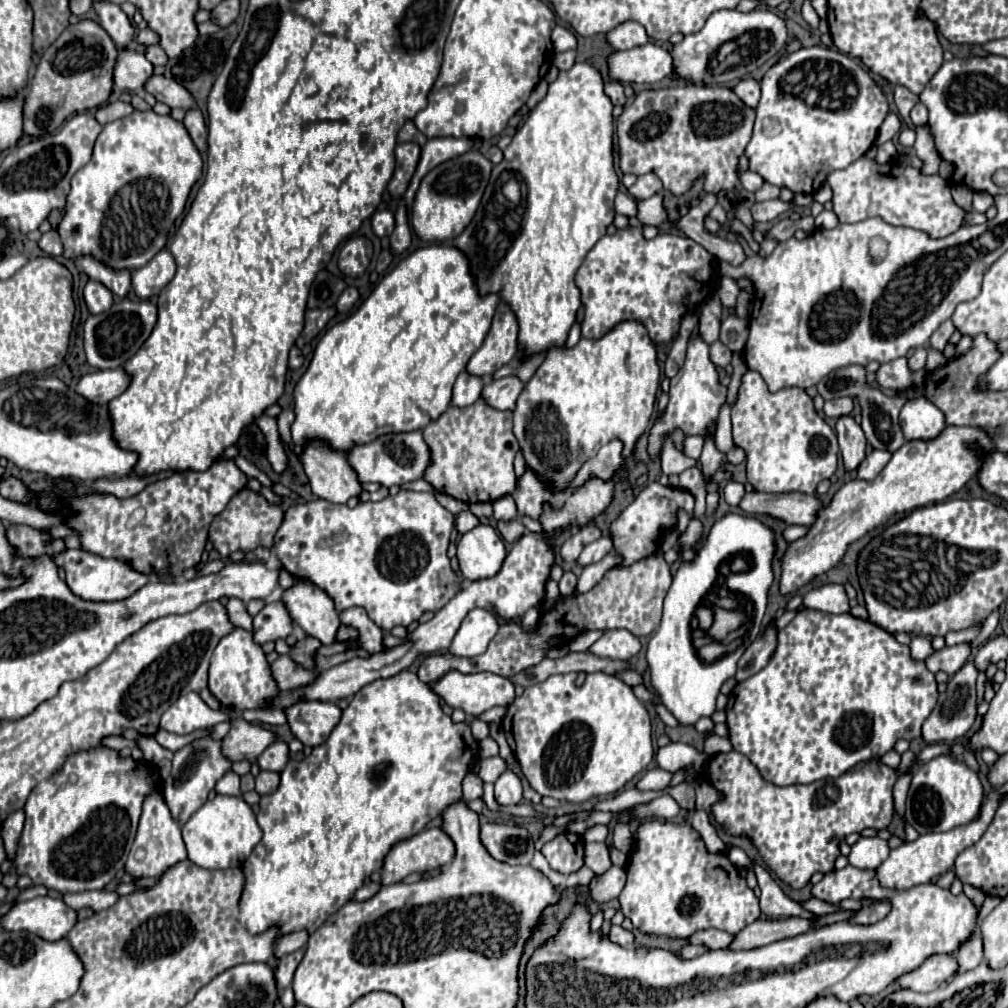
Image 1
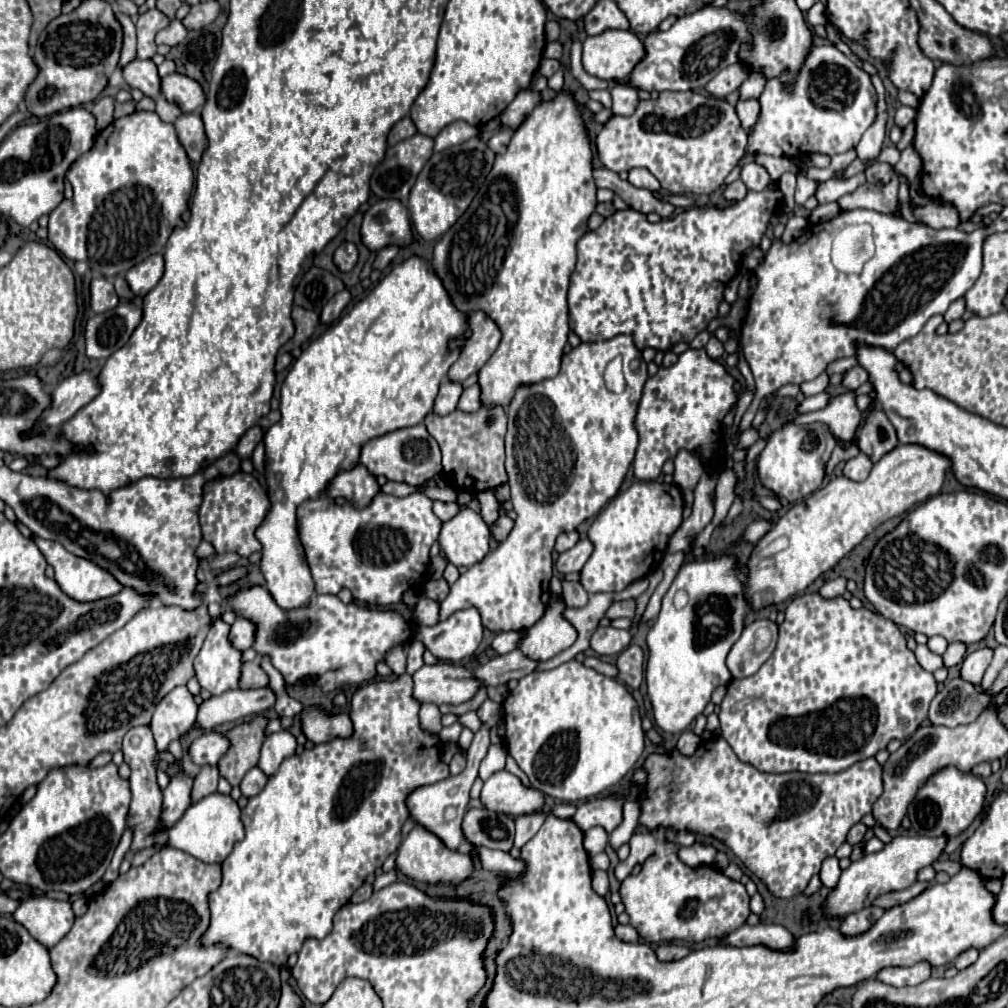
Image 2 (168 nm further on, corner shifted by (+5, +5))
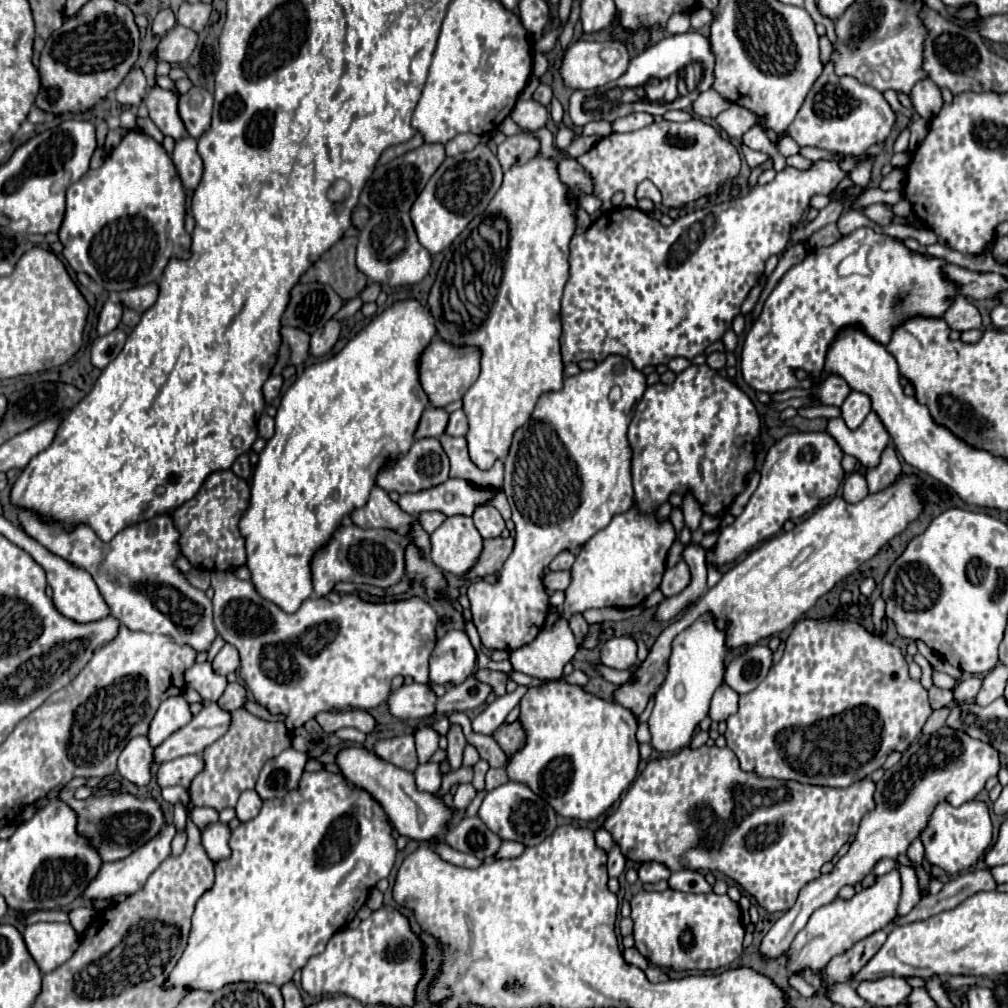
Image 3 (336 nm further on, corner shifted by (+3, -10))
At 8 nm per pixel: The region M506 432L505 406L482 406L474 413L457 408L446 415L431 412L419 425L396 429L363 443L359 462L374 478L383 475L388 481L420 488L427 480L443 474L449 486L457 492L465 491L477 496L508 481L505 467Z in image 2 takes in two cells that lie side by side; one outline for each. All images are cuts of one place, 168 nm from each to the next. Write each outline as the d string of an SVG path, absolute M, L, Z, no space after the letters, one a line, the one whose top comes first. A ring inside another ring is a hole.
M505 406L481 407L474 413L455 409L452 413L426 415L423 425L428 434L438 442L441 451L443 476L457 492L478 493L494 490L508 481L505 467L505 436L507 432L507 410Z
M423 423L396 429L396 431L386 433L381 437L374 437L367 443L363 443L359 462L374 478L383 475L388 481L407 483L407 485L420 488L427 480L443 474L438 442L428 434Z

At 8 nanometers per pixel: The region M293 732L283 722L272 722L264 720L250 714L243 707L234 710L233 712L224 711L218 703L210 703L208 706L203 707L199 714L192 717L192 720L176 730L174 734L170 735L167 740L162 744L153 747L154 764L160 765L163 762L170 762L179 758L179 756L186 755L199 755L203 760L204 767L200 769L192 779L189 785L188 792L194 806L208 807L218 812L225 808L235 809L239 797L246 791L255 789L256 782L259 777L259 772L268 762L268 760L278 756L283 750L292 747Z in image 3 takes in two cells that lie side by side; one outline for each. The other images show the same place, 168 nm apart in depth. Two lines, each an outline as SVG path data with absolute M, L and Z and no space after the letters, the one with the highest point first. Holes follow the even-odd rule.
M218 703L203 707L192 720L176 730L162 744L153 747L154 764L170 762L186 755L200 755L212 742L216 742L229 728L230 714L222 710Z
M243 707L229 712L229 728L224 735L220 736L216 742L212 742L207 748L204 748L200 752L201 760L203 760L204 767L200 769L192 779L189 785L188 792L194 806L208 807L218 812L225 808L235 809L236 803L239 797L246 791L255 789L256 782L259 777L259 772L268 762L268 760L278 756L283 750L287 750L292 747L293 732L283 722L272 722L270 720L264 720L250 714Z

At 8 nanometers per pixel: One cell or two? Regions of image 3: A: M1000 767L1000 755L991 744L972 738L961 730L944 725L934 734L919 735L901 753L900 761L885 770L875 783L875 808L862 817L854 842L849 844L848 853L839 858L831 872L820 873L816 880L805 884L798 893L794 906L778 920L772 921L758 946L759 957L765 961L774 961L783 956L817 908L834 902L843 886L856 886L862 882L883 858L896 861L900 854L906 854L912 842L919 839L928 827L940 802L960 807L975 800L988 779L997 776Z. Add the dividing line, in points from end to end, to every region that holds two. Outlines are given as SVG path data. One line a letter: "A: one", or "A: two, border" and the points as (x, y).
A: one

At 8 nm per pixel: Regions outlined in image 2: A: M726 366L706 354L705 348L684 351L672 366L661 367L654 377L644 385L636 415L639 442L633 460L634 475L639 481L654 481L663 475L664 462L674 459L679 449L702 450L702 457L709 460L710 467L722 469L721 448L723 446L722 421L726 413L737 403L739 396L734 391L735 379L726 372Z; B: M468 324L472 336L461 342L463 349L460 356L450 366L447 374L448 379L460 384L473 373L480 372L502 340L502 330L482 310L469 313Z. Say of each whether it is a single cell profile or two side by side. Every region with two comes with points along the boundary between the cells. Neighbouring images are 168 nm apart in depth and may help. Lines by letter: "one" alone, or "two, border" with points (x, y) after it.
A: one
B: one

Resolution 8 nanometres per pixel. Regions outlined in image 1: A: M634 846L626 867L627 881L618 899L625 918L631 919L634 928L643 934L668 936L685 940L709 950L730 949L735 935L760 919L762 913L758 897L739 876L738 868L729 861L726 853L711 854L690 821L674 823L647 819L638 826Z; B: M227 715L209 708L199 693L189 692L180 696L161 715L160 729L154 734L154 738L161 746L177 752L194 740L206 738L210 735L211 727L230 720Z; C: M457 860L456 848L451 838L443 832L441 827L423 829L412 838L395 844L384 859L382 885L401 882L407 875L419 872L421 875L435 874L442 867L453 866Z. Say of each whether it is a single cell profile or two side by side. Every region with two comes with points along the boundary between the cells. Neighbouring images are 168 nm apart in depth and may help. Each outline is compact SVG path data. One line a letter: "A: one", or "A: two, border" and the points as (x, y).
A: two, border (734, 935), (728, 931), (711, 927), (698, 929), (687, 939)
B: two, border (210, 728), (208, 726), (201, 727), (184, 734), (160, 729)
C: one

